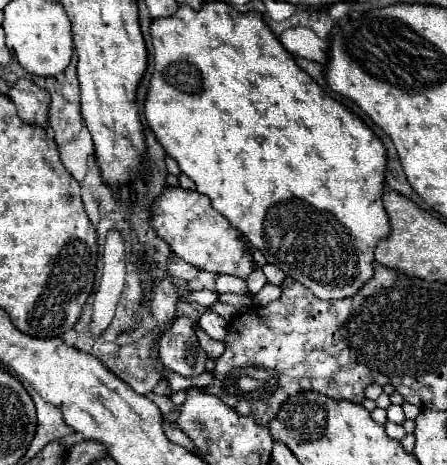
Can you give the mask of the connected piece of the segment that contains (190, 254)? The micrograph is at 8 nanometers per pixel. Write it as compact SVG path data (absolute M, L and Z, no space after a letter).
M166 188L164 194L154 202L152 208L152 228L156 234L168 242L172 252L196 266L198 270L214 274L232 274L246 278L254 270L252 250L246 246L242 234L220 216L210 200L200 192L190 192L184 188Z

